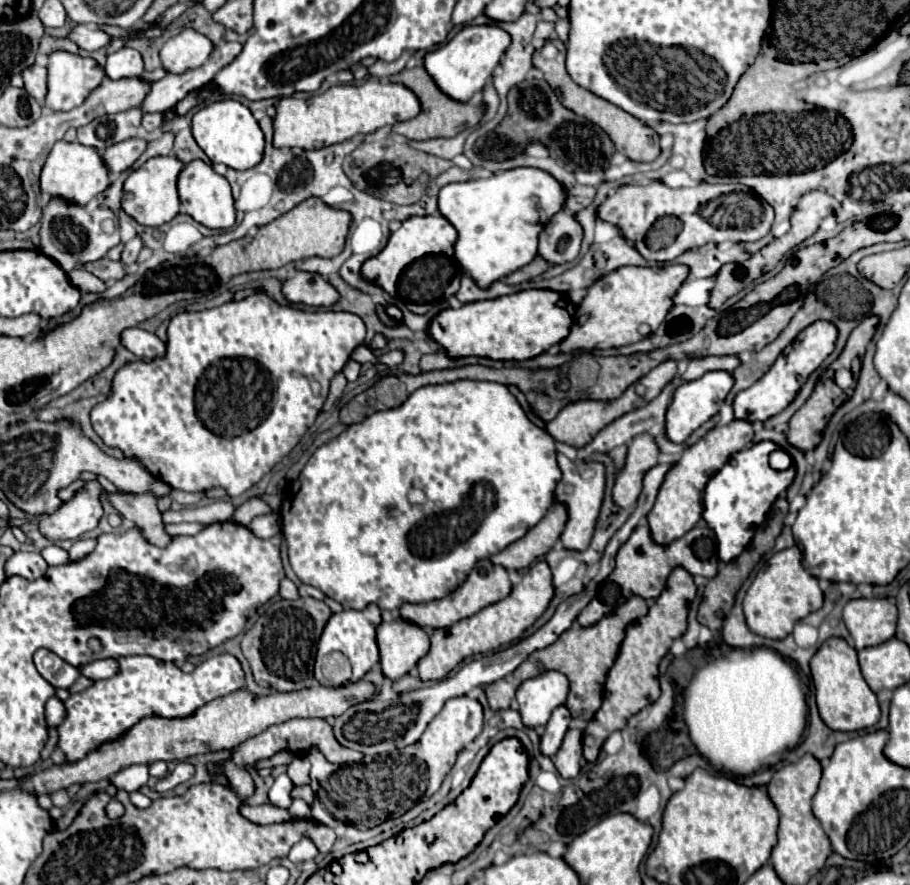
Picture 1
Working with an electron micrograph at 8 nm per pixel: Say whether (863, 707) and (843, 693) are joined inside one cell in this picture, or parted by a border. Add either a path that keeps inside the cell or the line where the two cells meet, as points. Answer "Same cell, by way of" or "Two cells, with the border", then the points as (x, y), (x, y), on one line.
Same cell, by way of (848, 700)

